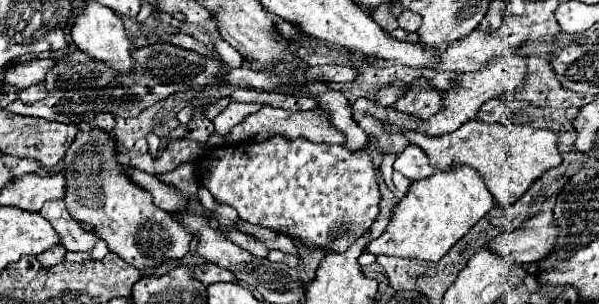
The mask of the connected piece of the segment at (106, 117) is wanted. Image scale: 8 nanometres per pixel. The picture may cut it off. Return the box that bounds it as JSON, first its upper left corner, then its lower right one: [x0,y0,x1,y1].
[95,112,115,132]

